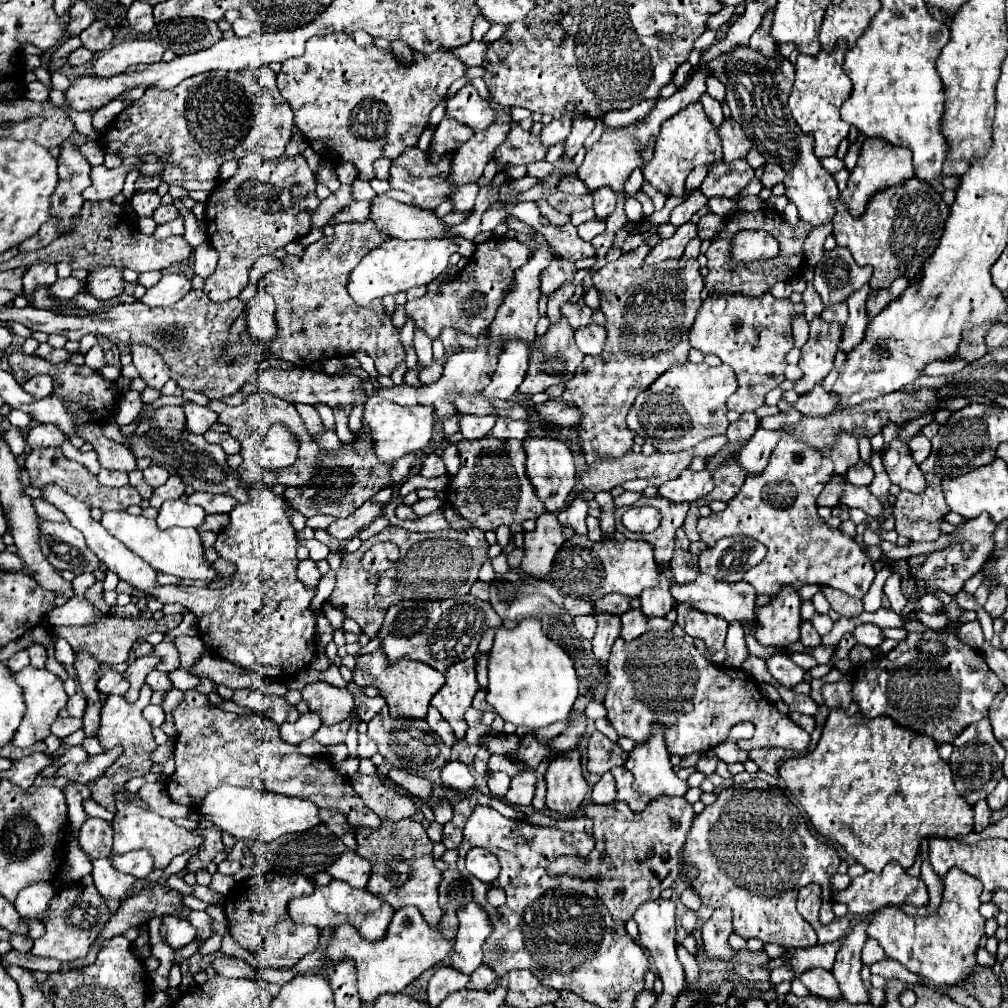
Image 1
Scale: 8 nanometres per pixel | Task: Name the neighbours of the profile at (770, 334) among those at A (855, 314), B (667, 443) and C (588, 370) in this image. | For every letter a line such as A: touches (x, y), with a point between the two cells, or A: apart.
A: apart
B: touches (736, 379)
C: touches (693, 322)

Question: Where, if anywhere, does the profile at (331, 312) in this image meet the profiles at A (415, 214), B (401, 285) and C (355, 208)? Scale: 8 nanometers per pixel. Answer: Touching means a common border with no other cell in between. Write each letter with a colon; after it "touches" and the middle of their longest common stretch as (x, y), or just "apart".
A: touches (376, 228)
B: touches (352, 270)
C: touches (351, 222)

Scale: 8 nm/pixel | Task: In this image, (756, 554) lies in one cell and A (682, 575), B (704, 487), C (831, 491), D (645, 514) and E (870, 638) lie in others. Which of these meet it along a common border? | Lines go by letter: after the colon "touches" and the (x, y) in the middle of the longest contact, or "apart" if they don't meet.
A: touches (697, 564)
B: apart
C: apart
D: apart
E: apart

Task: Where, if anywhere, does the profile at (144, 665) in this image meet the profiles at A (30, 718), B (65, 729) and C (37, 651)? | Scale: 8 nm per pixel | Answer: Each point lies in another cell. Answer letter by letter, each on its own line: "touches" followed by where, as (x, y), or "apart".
A: apart
B: apart
C: apart

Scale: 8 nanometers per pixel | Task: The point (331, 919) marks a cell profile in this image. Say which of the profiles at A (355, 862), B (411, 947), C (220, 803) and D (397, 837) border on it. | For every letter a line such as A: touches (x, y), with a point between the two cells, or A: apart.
A: touches (349, 884)
B: touches (360, 935)
C: apart
D: touches (380, 897)

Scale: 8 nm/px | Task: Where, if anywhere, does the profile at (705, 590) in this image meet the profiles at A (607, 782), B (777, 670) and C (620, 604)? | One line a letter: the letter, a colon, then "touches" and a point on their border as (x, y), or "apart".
A: apart
B: apart
C: apart

